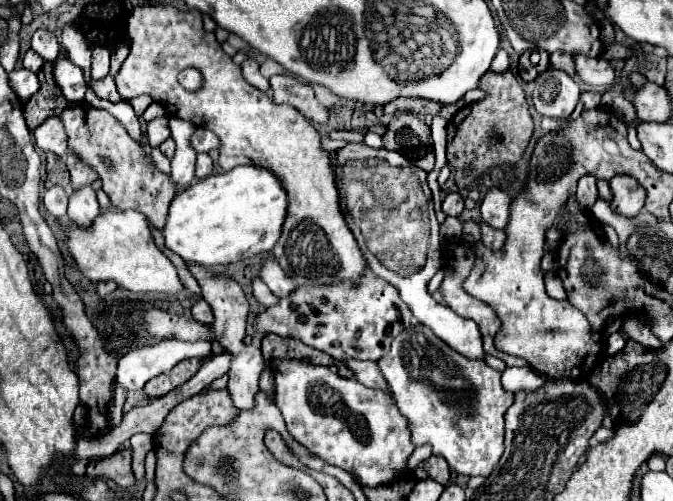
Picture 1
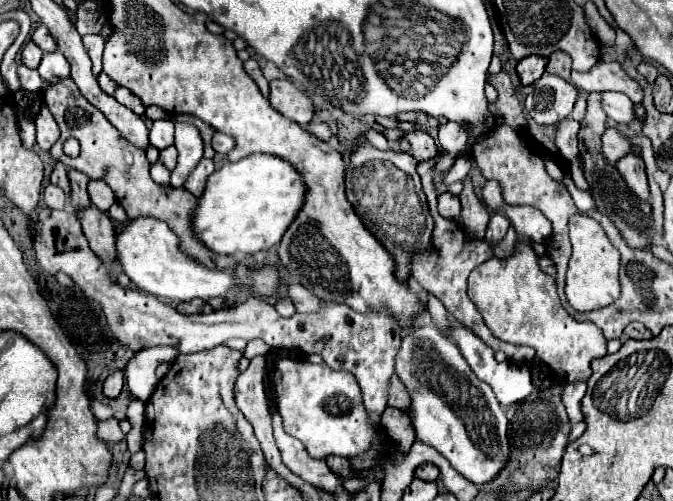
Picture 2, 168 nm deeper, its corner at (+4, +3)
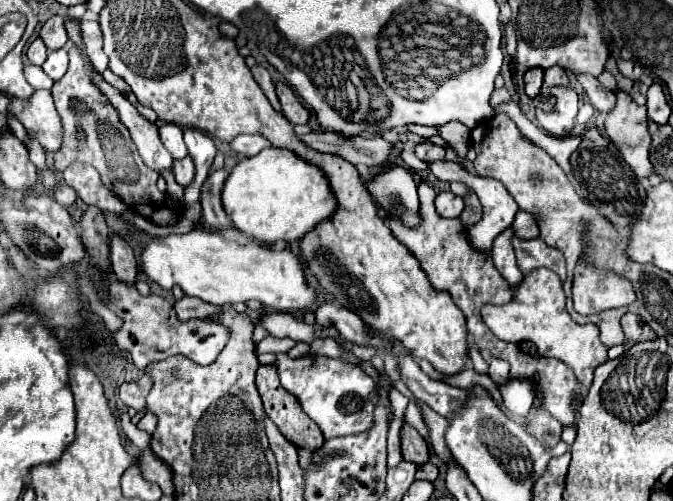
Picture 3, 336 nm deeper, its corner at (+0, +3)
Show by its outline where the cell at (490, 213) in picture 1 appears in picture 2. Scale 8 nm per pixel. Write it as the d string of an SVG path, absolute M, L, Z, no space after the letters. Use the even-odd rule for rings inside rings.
M494 212L490 216L490 222L488 222L488 230L486 230L486 242L492 244L492 242L498 242L500 238L504 238L506 230L510 226L510 220L498 212Z

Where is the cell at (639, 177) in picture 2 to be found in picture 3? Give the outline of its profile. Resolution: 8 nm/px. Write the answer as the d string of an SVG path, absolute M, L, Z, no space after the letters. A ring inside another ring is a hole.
M618 90L616 104L608 112L604 128L638 178L652 174L650 134L646 122L646 106L638 106L626 92Z

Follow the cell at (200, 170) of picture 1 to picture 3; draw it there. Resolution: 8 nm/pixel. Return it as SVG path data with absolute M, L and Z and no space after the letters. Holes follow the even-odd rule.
M216 170L206 178L206 182L202 186L202 196L200 196L202 216L200 216L200 220L206 226L210 226L212 230L234 228L232 220L228 218L228 214L224 212L224 206L222 206L222 188L224 188L226 178L228 178L226 170Z

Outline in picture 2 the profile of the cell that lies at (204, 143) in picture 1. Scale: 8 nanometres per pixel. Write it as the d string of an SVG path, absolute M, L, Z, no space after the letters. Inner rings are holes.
M214 132L214 138L212 138L212 148L214 148L216 152L226 154L232 146L234 146L234 142L232 142L232 138L230 138L230 136L226 136L226 134L222 134L222 132Z

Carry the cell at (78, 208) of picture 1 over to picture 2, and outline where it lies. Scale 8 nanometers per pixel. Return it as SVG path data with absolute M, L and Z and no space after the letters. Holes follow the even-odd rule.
M94 204L80 208L76 212L76 218L84 230L84 236L90 244L90 250L94 254L98 254L104 262L112 262L114 260L114 224L108 218L106 212L98 210Z

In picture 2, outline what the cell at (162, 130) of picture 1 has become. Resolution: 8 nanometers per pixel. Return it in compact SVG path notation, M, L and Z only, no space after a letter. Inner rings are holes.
M170 118L166 120L156 120L150 130L150 144L156 146L158 150L168 148L174 144L174 122Z

